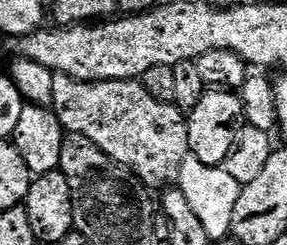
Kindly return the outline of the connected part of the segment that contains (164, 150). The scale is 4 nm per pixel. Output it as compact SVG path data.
M55 74L53 96L50 109L54 110L57 120L63 125L67 134L80 134L85 140L93 140L105 156L130 172L138 181L148 188L171 188L178 183L181 176L181 164L189 157L189 132L184 111L178 110L170 102L153 100L144 88L142 81L126 78L108 82L82 82L64 74Z

